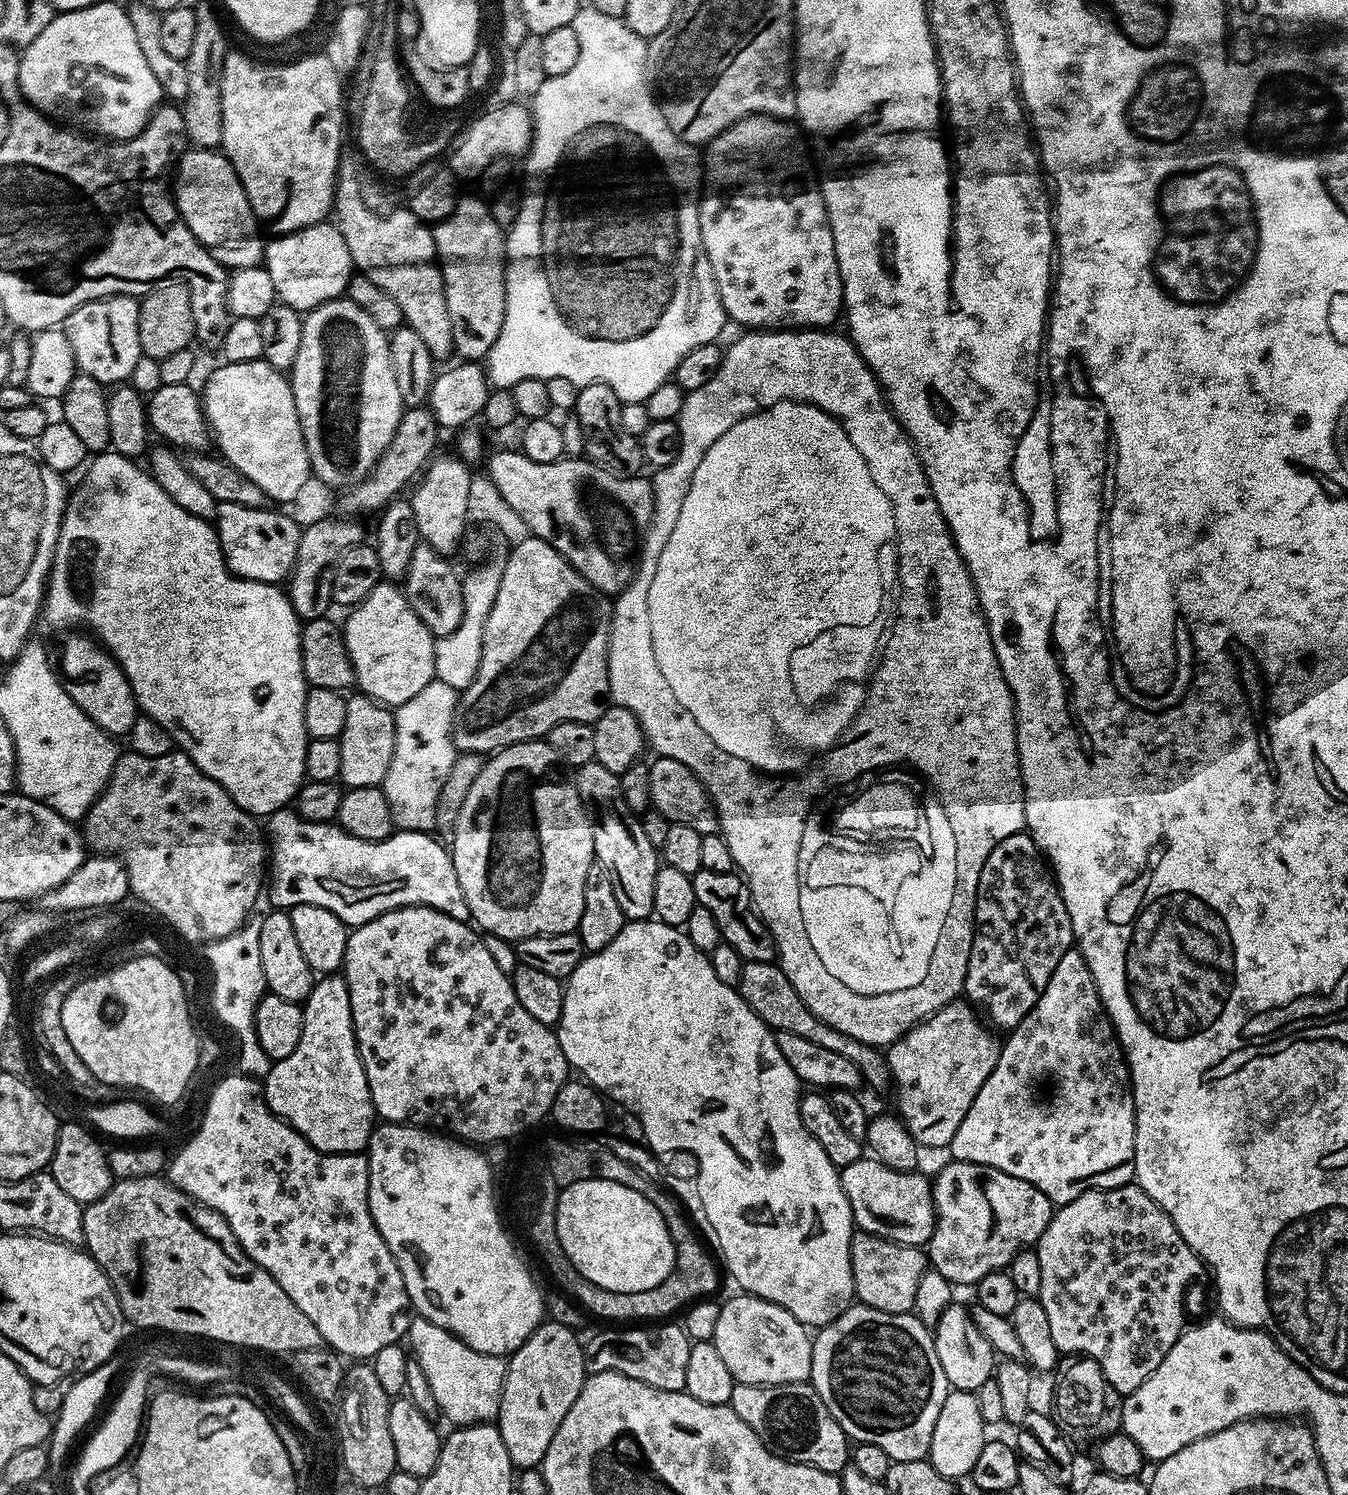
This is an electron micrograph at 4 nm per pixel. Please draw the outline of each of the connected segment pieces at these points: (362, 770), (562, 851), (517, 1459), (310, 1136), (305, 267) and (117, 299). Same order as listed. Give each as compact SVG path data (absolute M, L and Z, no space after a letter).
M363 694L349 695L346 699L346 726L338 738L342 750L342 770L339 779L345 789L374 788L386 778L395 752L394 712L387 704L379 704Z
M543 739L512 744L508 748L500 749L491 758L485 759L482 774L478 774L478 778L474 778L474 786L470 786L470 790L466 794L466 802L462 805L462 814L458 814L456 828L450 837L450 851L454 870L458 874L458 882L462 882L462 894L466 894L468 915L474 921L477 929L483 930L487 935L496 935L509 942L531 936L566 934L579 929L582 918L582 902L586 890L586 874L590 874L590 866L596 859L594 834L588 821L588 810L580 801L573 777L565 771L554 749Z
M544 1322L518 1351L507 1357L502 1402L494 1423L500 1429L513 1469L539 1469L554 1434L558 1434L558 1426L562 1426L562 1418L566 1418L566 1410L574 1406L574 1398L582 1390L586 1379L584 1349L576 1336L571 1328Z
M321 975L302 1007L302 1038L298 1038L298 1046L294 1046L294 1051L287 1058L275 1061L268 1075L263 1077L264 1101L273 1114L285 1120L298 1134L302 1134L302 1138L310 1141L319 1152L363 1153L372 1136L377 1114L370 1098L366 1070L360 1061L360 1051L356 1048L350 994L343 975Z
M328 223L311 224L297 232L288 232L269 239L264 246L262 264L268 269L270 282L274 282L279 303L302 314L331 300L341 299L354 275L352 249L348 247L345 233Z
M107 296L91 300L64 319L63 330L70 338L77 369L103 386L116 386L128 382L134 366L141 358L138 342L138 310L140 300L135 296Z

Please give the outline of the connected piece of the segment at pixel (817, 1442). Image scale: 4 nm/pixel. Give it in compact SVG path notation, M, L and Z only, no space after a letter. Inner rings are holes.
M811 1383L802 1384L741 1384L734 1386L730 1405L758 1434L760 1441L774 1454L793 1460L818 1470L844 1471L850 1464L850 1441L847 1434L838 1426L836 1419L826 1410L826 1402Z

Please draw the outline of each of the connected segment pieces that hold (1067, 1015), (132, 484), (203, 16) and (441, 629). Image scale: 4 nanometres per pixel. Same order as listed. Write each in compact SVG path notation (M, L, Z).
M1079 950L1062 954L1034 1010L1007 1036L1008 1041L1001 1043L1000 1057L990 1078L982 1082L982 1090L978 1090L970 1110L966 1110L958 1134L954 1134L951 1159L990 1166L1022 1178L1038 1186L1056 1206L1069 1204L1094 1188L1121 1188L1123 1184L1133 1183L1136 1107L1128 1062L1116 1036L1116 1027L1100 1001L1086 958Z
M105 450L95 457L92 465L87 465L88 473L80 480L76 489L71 489L64 505L64 517L60 523L60 533L56 543L56 553L52 559L52 569L48 572L48 583L42 605L42 624L52 632L67 633L80 630L85 624L87 631L120 663L120 669L132 687L139 711L154 718L172 735L173 745L185 752L211 780L218 782L234 798L242 810L257 818L267 818L274 812L287 809L296 799L300 785L306 777L306 746L310 739L304 721L306 694L310 687L304 678L302 666L302 646L300 630L302 621L297 616L288 593L283 587L263 584L257 580L244 580L233 576L224 562L224 551L220 545L220 533L209 521L198 518L182 510L158 482L143 467L139 468L135 459L120 456L117 452Z
M208 4L195 5L194 47L186 61L186 98L182 111L186 122L186 140L192 148L219 149L222 145L222 66L230 51L224 28Z
M417 544L414 558L410 558L407 576L402 580L404 597L410 602L414 614L422 618L422 626L432 632L433 637L454 634L458 630L458 622L462 622L464 613L464 599L462 598L461 573L452 569L453 561L446 556L440 556L429 544Z

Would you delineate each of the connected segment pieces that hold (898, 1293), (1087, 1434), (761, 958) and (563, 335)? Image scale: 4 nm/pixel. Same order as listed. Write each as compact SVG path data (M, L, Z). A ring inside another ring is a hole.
M856 1238L850 1246L854 1296L859 1303L890 1314L912 1312L919 1280L926 1269L926 1252L914 1244L893 1244L879 1238Z
M1077 1355L1069 1360L1072 1361L1059 1369L1060 1377L1056 1380L1054 1416L1061 1429L1069 1433L1072 1431L1074 1435L1081 1436L1084 1440L1092 1440L1091 1442L1099 1442L1104 1437L1121 1431L1124 1401L1120 1392L1110 1386L1106 1374L1102 1374L1102 1366L1098 1366L1098 1362L1089 1356Z
M701 868L699 872L692 876L694 886L694 898L697 904L706 906L710 914L714 917L714 922L718 922L720 939L723 943L734 946L738 954L746 962L773 962L776 960L776 943L770 934L770 930L760 920L760 915L752 906L752 895L748 885L744 883L743 875L735 871L726 874L714 874L714 870Z
M584 6L584 7L581 7L581 9L580 9L580 12L579 12L579 14L577 14L577 15L576 15L576 16L575 16L575 18L573 18L573 19L572 19L572 22L571 22L571 25L572 25L572 29L573 29L573 30L574 30L574 34L578 34L578 62L574 62L574 66L573 66L573 67L572 67L572 69L571 69L571 70L566 70L566 74L558 74L558 75L557 75L557 76L549 76L549 77L547 77L547 79L546 79L546 80L545 80L545 81L544 81L544 82L543 82L543 84L542 84L542 86L541 86L541 88L540 88L540 89L539 89L539 90L538 90L538 92L537 92L537 93L535 93L535 94L534 94L534 95L533 95L533 96L532 96L532 97L530 97L530 111L531 111L531 114L532 114L532 142L531 142L531 145L530 145L530 147L529 147L529 149L528 149L528 151L527 151L527 153L526 153L526 161L527 161L527 160L528 160L528 172L529 172L529 174L530 174L530 175L532 175L532 177L530 177L530 178L529 178L529 180L528 180L528 189L526 189L526 190L525 190L525 192L524 192L524 196L523 196L523 192L522 192L522 199L521 199L521 200L520 200L520 201L519 201L519 204L518 204L518 211L517 211L517 214L516 214L516 220L515 220L515 221L514 221L514 222L513 222L513 224L511 224L511 225L510 225L510 227L509 227L509 228L508 228L508 229L507 229L507 232L506 232L506 239L505 239L505 242L504 242L504 259L505 259L505 261L506 261L506 263L505 263L505 265L504 265L504 281L505 281L505 282L506 282L506 310L505 310L505 311L504 311L504 321L503 321L503 322L502 322L502 330L501 330L501 331L500 331L500 333L499 333L499 334L498 334L498 338L497 338L497 339L496 339L496 341L495 341L495 342L494 342L494 346L493 346L493 347L492 347L492 348L491 348L491 349L490 349L490 350L489 350L489 352L488 352L488 355L487 355L487 357L486 357L486 375L487 375L487 377L488 377L488 382L489 382L489 385L491 385L491 387L492 387L492 388L493 388L493 389L496 389L496 390L511 390L511 388L513 388L513 387L514 387L514 385L515 385L515 384L517 384L517 383L518 383L518 382L522 382L522 381L523 381L523 380L525 380L525 379L526 379L526 378L538 378L538 379L539 379L539 380L542 380L542 381L545 381L545 380L549 380L549 379L550 379L550 378L567 378L567 379L568 379L568 380L569 380L569 382L574 382L574 383L575 383L575 384L577 384L577 385L578 385L578 386L583 386L583 385L586 385L586 384L605 384L605 385L606 385L606 386L610 386L610 390L614 390L614 394L618 394L618 398L619 398L619 399L620 399L620 400L621 400L621 401L622 401L622 402L623 402L623 403L625 403L625 404L629 404L629 403L630 403L630 402L638 402L638 403L639 403L639 404L642 404L642 403L644 403L644 402L645 402L645 401L646 401L646 400L647 400L647 399L648 399L648 398L650 398L650 394L652 394L652 393L654 393L654 390L657 390L657 389L658 389L658 387L660 387L660 386L662 386L662 385L663 385L663 384L664 384L664 383L666 383L666 382L668 382L668 381L671 381L671 380L672 380L672 379L673 379L673 376L674 376L674 373L675 373L675 371L676 371L676 367L677 367L677 366L678 366L678 362L682 362L682 358L686 358L686 354L690 354L690 350L694 350L694 349L695 349L695 348L697 348L697 347L698 347L698 346L706 346L706 345L707 345L707 344L711 344L711 343L713 343L713 341L715 341L715 340L716 340L716 339L717 339L717 337L716 337L716 335L718 335L718 334L719 334L719 332L720 332L720 331L722 331L722 330L723 330L723 328L724 328L724 324L725 324L725 325L726 325L726 317L725 317L725 314L724 314L724 307L723 307L723 306L722 306L722 302L721 302L721 301L720 301L720 295L719 295L719 294L718 294L718 290L717 290L717 289L716 289L716 283L715 283L715 282L714 282L714 278L713 278L713 277L712 277L712 271L711 271L711 270L710 270L710 266L709 266L709 265L708 265L708 259L707 259L707 258L706 258L706 254L705 254L705 253L704 253L704 247L703 247L703 246L702 246L702 238L701 238L701 237L700 237L700 205L699 205L699 203L698 203L698 191L697 191L697 192L696 192L696 187L698 187L698 186L699 186L699 184L700 184L700 180L701 180L701 184L702 184L702 176L701 176L701 172L702 172L702 168L701 168L701 165L700 165L700 168L699 168L699 166L698 166L698 165L696 165L696 160L695 160L695 158L694 158L694 157L692 157L692 152L693 152L693 149L692 149L692 148L691 148L691 147L689 147L689 145L686 145L686 144L684 144L684 143L683 143L683 142L681 142L681 141L680 141L680 140L679 140L679 139L678 139L678 138L677 138L677 137L676 137L676 135L675 135L675 134L673 134L673 133L672 133L672 131L671 131L671 130L670 130L670 128L669 128L669 126L668 126L668 123L667 123L667 122L666 122L666 118L662 118L662 110L661 110L661 109L660 109L660 105L659 105L659 103L658 103L658 101L657 101L657 99L656 99L656 97L655 97L655 95L654 95L654 93L653 93L653 91L652 91L652 89L651 89L651 87L650 87L650 85L649 85L649 82L648 82L648 75L647 75L647 74L646 74L646 70L645 70L645 69L644 69L644 67L645 67L645 66L646 66L646 54L647 54L647 53L648 53L648 45L647 45L647 43L646 43L646 40L645 40L645 37L643 37L643 36L639 36L639 35L638 35L638 34L634 34L634 30L630 30L630 29L629 29L629 28L628 28L628 26L627 26L627 24L625 24L625 23L624 23L624 21L623 21L623 19L621 19L621 18L610 18L610 14L598 14L598 10L594 10L594 9L593 9L593 8L590 8L590 7L587 7L587 6Z

